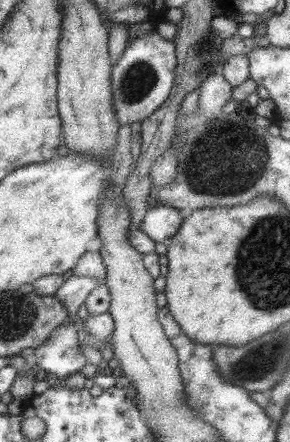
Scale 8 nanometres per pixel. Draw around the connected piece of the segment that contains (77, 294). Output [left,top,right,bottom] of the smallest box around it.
[55,275,104,322]

